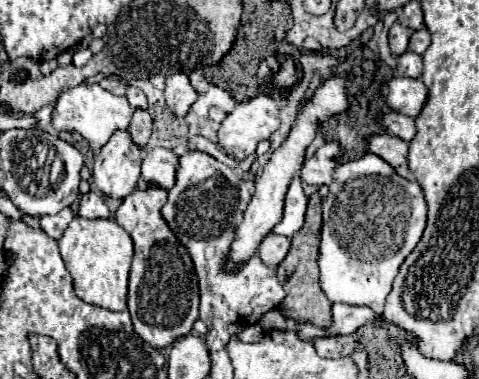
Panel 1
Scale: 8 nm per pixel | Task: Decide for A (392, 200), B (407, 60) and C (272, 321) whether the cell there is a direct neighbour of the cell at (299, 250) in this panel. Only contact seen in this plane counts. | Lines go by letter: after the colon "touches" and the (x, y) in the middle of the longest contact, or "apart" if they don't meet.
A: touches (318, 255)
B: apart
C: touches (282, 313)

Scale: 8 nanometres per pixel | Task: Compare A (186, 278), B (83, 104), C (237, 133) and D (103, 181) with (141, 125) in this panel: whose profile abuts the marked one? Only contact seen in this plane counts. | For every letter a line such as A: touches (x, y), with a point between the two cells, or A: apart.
A: apart
B: touches (131, 119)
C: apart
D: touches (132, 139)

